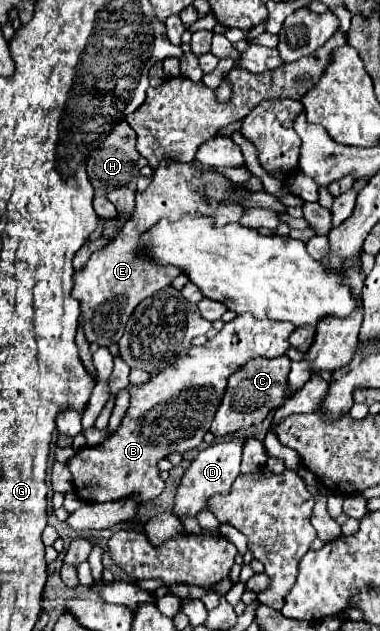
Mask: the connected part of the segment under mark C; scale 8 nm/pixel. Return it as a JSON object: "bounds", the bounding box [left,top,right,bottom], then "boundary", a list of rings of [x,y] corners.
{"bounds":[210,357,290,437],"boundary":[[[276,357],[272,361],[248,361],[244,369],[234,373],[228,379],[228,391],[224,393],[224,401],[212,421],[210,433],[214,437],[226,437],[230,433],[248,429],[250,425],[258,425],[266,419],[266,415],[284,405],[284,391],[286,391],[286,377],[290,371],[290,359]]]}

